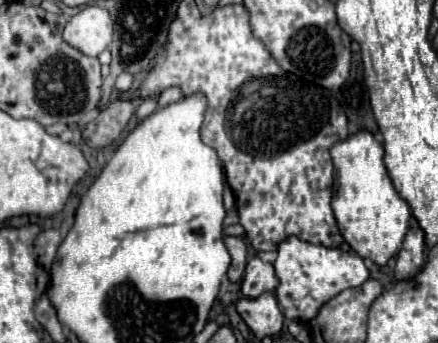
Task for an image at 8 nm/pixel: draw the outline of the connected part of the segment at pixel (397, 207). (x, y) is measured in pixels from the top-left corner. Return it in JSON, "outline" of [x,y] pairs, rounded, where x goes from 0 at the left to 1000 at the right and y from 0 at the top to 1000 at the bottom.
{"outline":[[[815,382],[756,429],[760,481],[769,499],[765,569],[756,586],[774,673],[801,726],[829,755],[879,773],[888,749],[906,743],[916,703],[938,656],[934,592],[902,557],[884,487],[874,475],[879,434],[847,382]]]}

